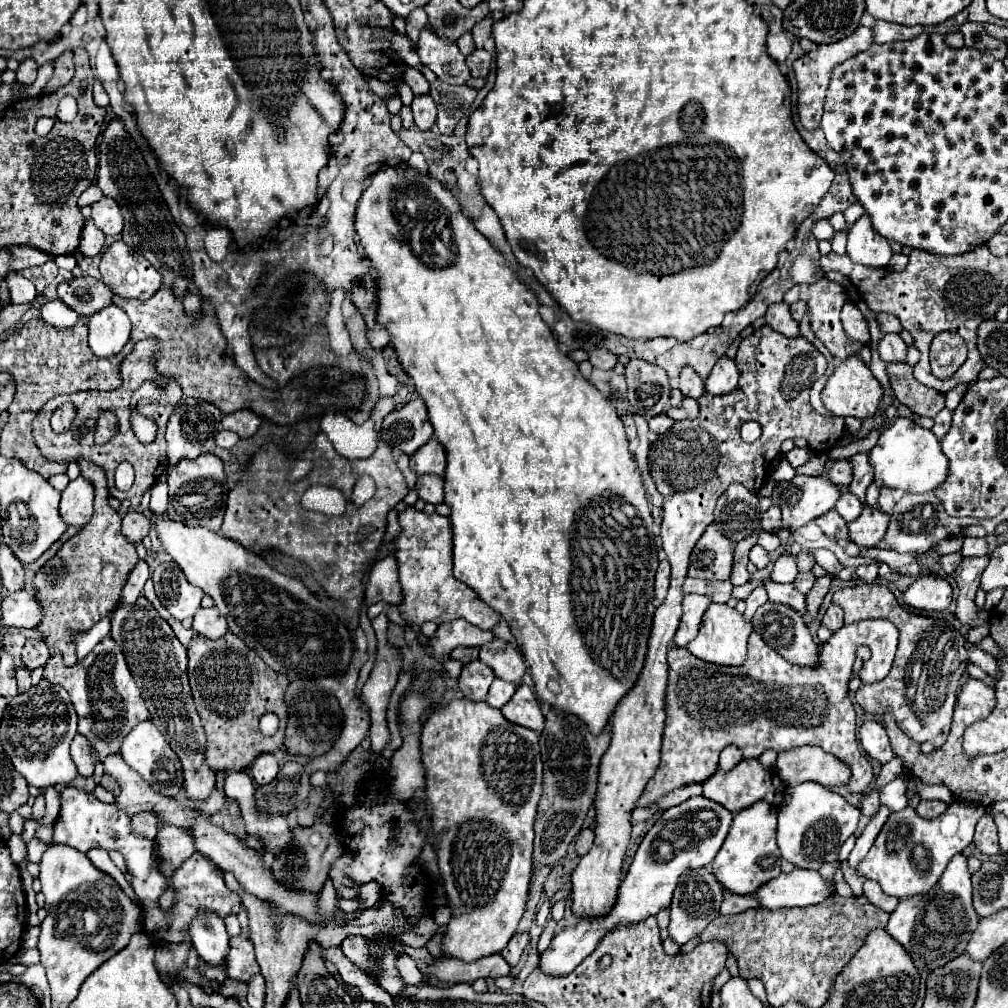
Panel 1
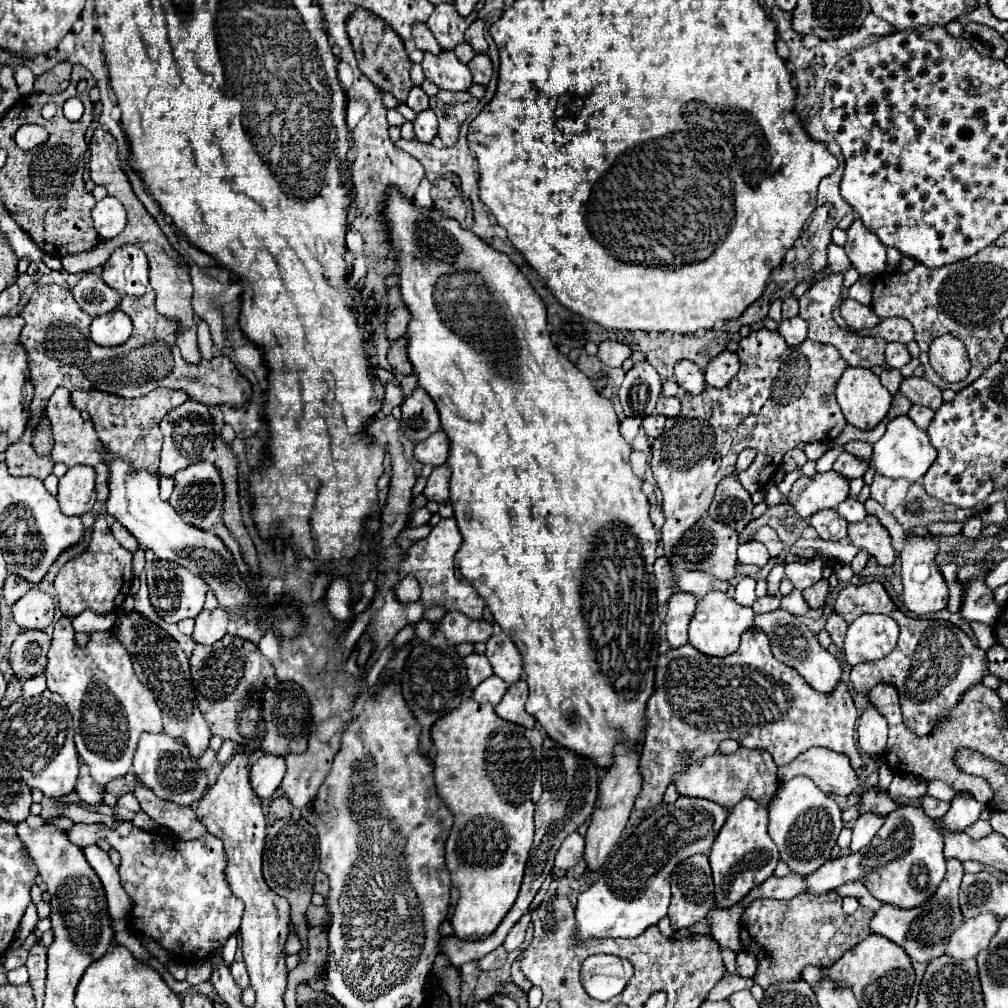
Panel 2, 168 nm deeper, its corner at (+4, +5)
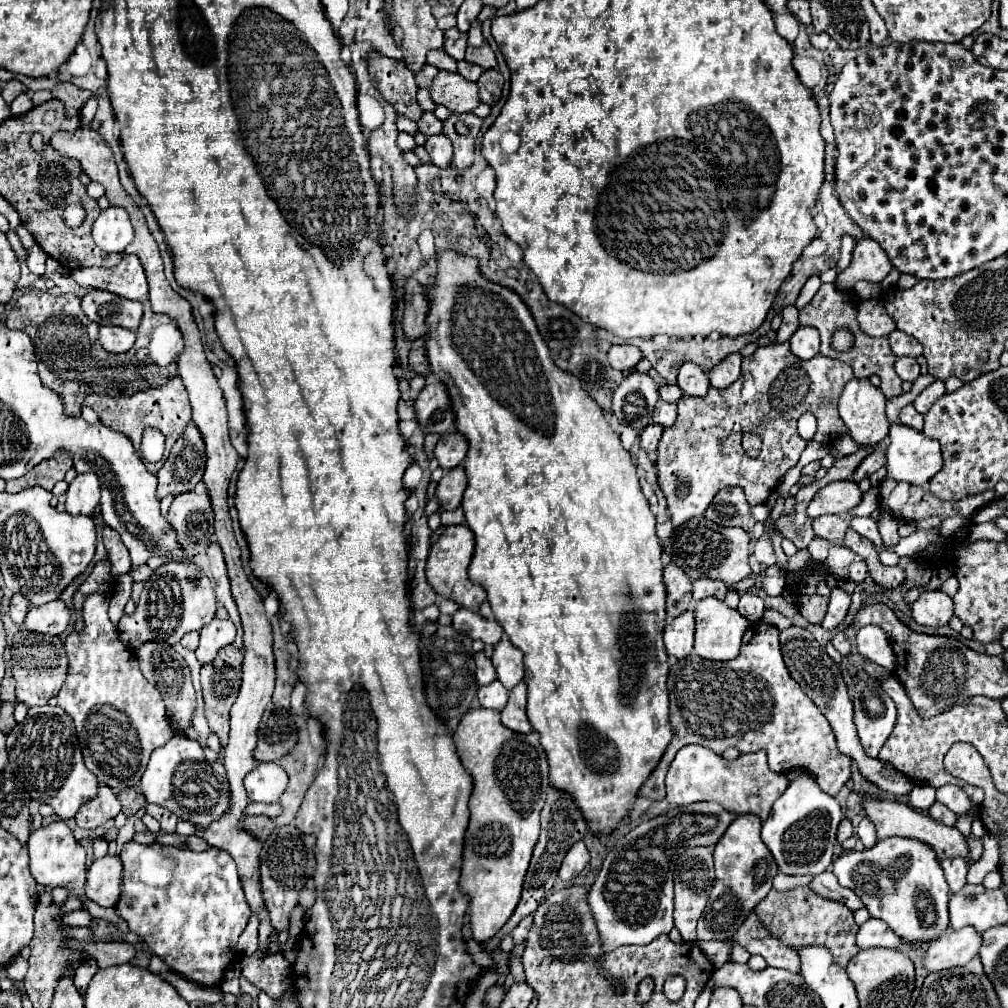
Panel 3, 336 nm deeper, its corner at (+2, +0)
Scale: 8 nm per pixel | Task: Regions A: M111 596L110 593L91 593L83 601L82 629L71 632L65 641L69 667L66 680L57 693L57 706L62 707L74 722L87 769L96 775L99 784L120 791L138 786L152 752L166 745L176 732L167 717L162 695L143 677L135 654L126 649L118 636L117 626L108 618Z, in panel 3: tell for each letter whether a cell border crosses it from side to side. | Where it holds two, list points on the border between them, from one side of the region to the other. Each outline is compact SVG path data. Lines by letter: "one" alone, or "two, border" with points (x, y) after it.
A: one

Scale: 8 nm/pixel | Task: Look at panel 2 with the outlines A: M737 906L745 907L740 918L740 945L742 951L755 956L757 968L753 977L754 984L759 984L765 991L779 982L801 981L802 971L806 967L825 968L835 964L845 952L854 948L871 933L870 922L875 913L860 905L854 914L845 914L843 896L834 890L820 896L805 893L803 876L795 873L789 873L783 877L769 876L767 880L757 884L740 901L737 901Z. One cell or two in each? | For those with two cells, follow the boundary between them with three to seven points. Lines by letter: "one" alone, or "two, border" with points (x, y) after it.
A: two, border (804, 893), (799, 893), (787, 899), (758, 898), (745, 907)

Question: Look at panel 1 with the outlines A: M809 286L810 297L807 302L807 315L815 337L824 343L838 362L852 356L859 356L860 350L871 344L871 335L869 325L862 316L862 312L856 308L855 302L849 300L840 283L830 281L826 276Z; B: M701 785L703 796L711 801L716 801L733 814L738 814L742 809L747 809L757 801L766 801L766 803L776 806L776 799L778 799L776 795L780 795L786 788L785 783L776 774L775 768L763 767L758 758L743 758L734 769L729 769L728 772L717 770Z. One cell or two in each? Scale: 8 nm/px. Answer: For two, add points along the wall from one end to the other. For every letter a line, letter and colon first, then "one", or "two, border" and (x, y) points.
A: two, border (848, 299), (840, 310), (840, 321), (843, 330), (860, 343), (869, 342)
B: one

